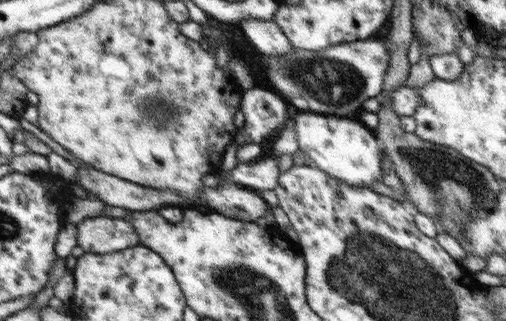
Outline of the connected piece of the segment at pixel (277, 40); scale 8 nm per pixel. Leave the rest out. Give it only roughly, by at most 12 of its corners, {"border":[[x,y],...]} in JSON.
{"border":[[273,21],[239,24],[254,48],[266,56],[286,56],[293,46]]}

